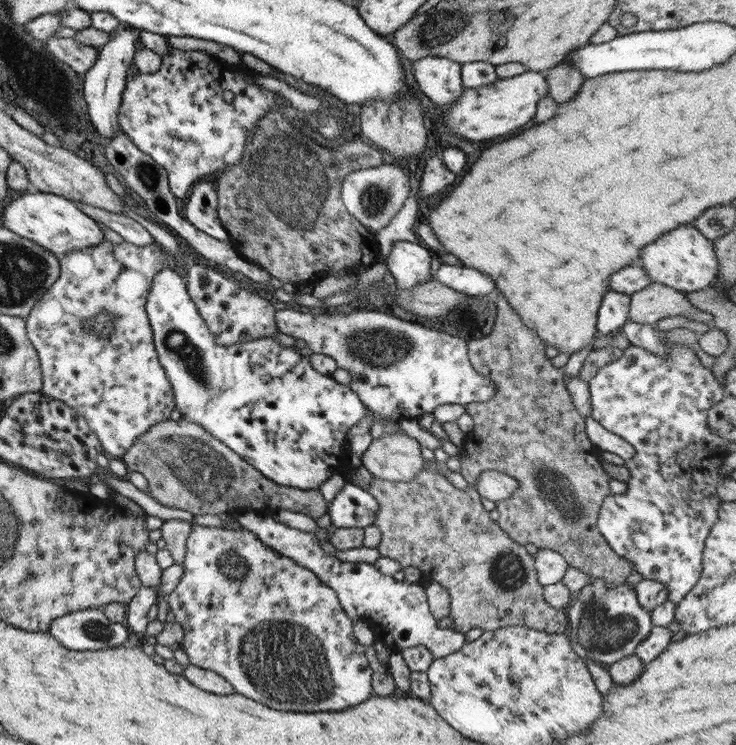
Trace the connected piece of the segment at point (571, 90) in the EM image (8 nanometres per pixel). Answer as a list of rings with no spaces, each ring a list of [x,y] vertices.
[[[562,63],[548,70],[545,78],[549,86],[549,94],[558,105],[578,96],[585,76],[572,65]]]

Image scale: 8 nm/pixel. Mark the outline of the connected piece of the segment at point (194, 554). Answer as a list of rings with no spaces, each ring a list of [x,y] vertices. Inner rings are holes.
[[[196,525],[187,538],[184,576],[176,588],[168,594],[167,602],[175,616],[175,621],[186,631],[182,649],[190,662],[197,667],[208,669],[223,676],[235,688],[235,692],[270,708],[288,712],[338,712],[354,707],[370,698],[373,691],[372,671],[366,659],[366,649],[353,631],[353,620],[344,612],[336,593],[326,586],[312,571],[298,565],[291,558],[282,556],[264,544],[253,532],[244,528],[228,530],[220,527]]]

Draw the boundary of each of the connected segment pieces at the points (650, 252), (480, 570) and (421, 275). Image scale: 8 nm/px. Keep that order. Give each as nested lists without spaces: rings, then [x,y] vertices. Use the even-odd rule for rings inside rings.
[[[692,224],[672,229],[670,232],[663,234],[658,240],[647,244],[640,251],[640,260],[636,264],[647,270],[651,278],[649,280],[650,284],[656,284],[656,282],[658,284],[666,284],[666,286],[670,286],[670,288],[674,288],[674,290],[684,294],[694,293],[711,286],[716,279],[717,272],[719,272],[719,260],[714,248],[714,241],[705,237]]]
[[[422,469],[408,482],[392,482],[373,476],[368,492],[377,498],[379,511],[373,522],[382,533],[381,543],[377,546],[384,558],[392,558],[403,568],[415,567],[424,572],[426,578],[441,584],[451,596],[451,614],[454,620],[454,630],[468,632],[472,628],[481,628],[484,631],[493,631],[497,628],[524,625],[528,628],[541,630],[547,633],[567,633],[569,618],[563,609],[555,609],[544,598],[543,588],[537,579],[535,558],[526,551],[524,545],[516,543],[498,525],[497,521],[489,518],[484,509],[481,494],[469,485],[465,489],[457,488],[443,474],[443,469],[437,472]],[[418,528],[422,532],[422,558],[418,562],[402,562],[404,556],[404,538],[398,534],[400,530],[412,532]]]
[[[396,241],[386,258],[388,280],[394,288],[410,290],[431,280],[431,250],[422,244]]]

